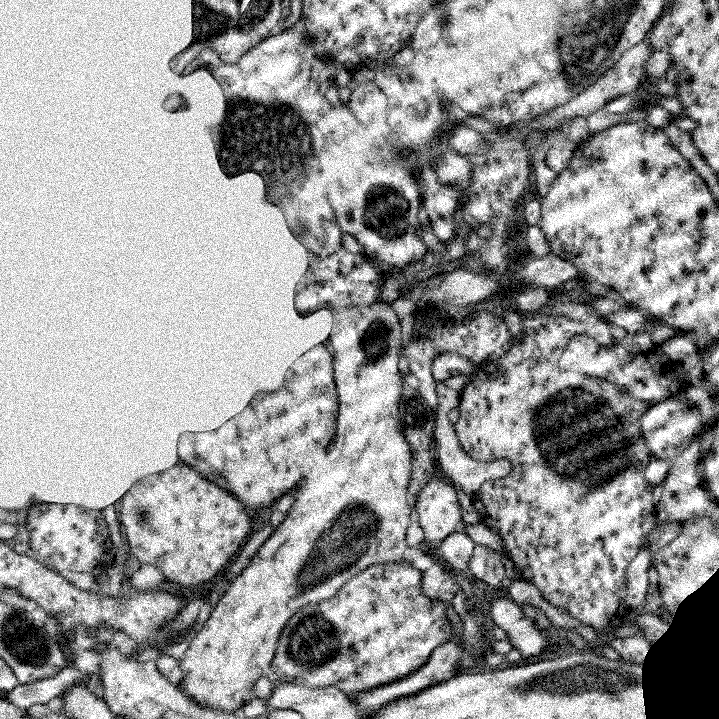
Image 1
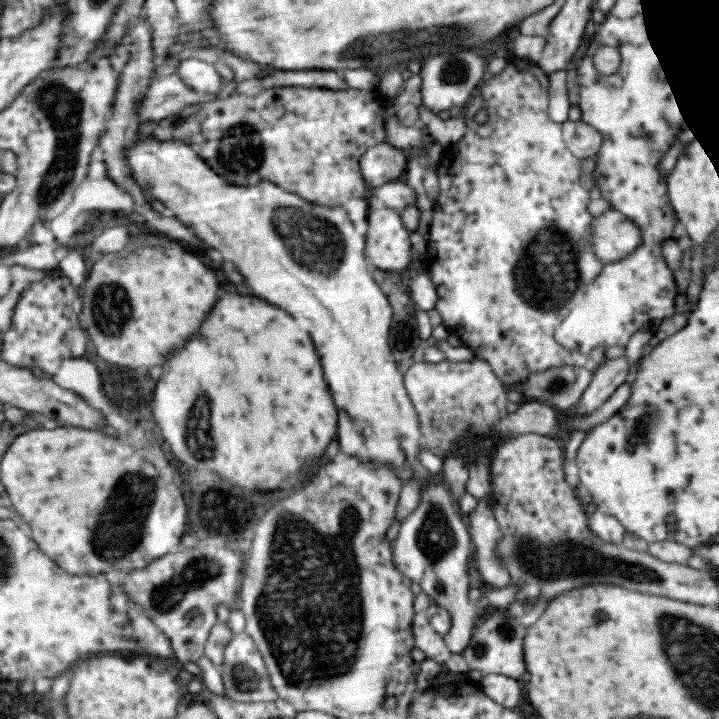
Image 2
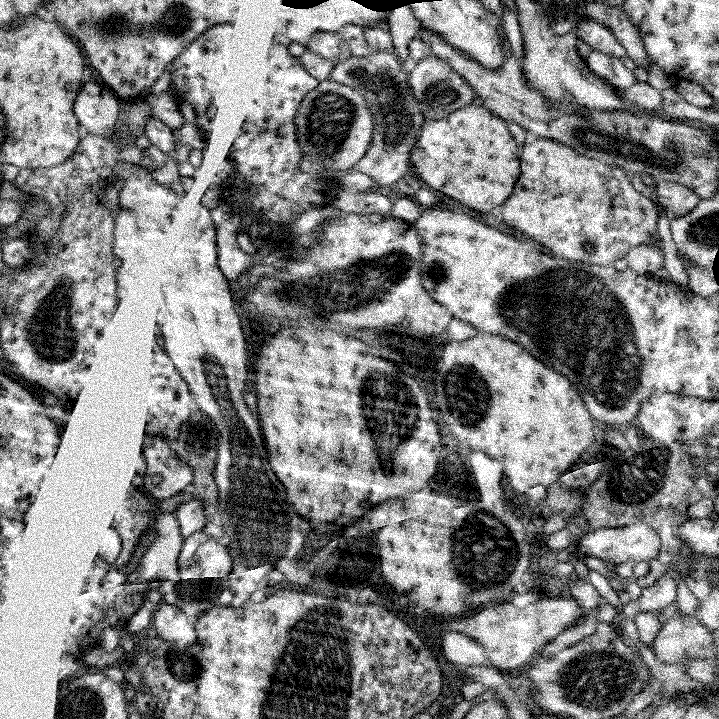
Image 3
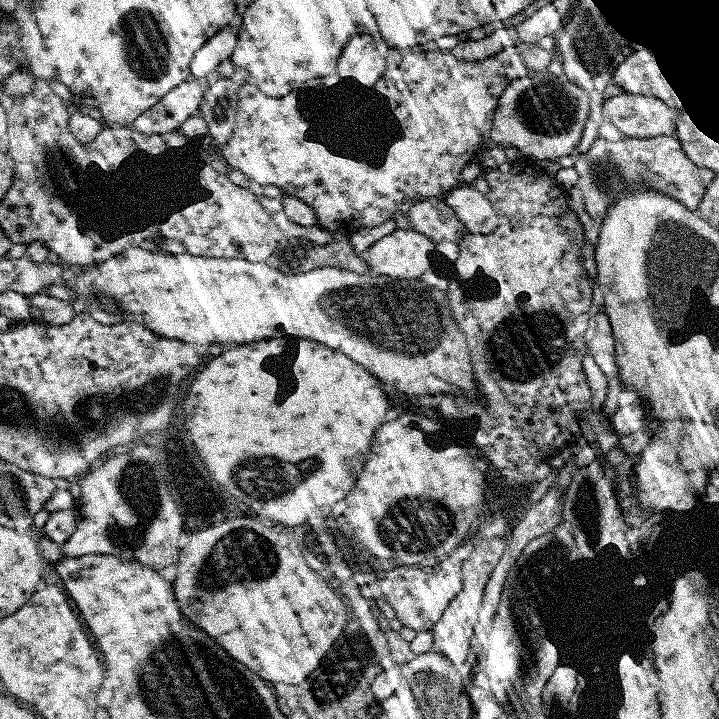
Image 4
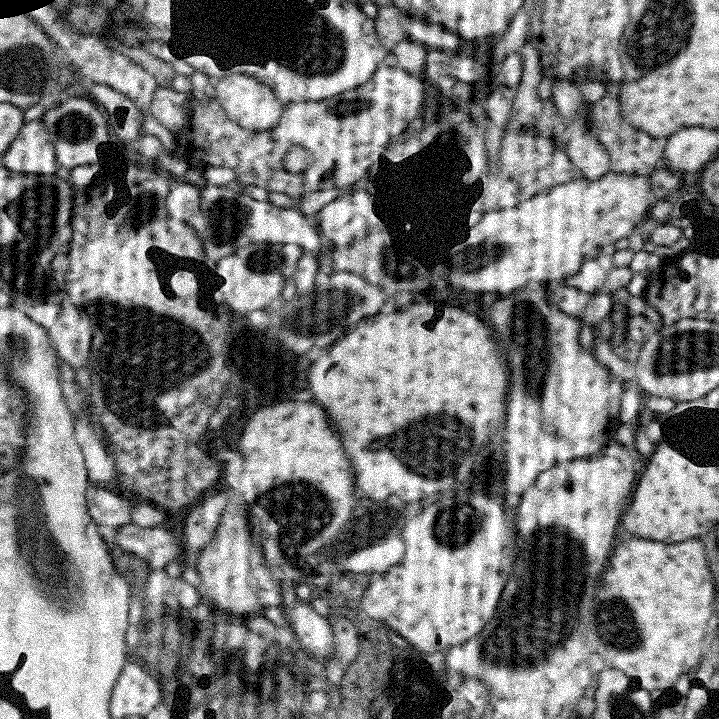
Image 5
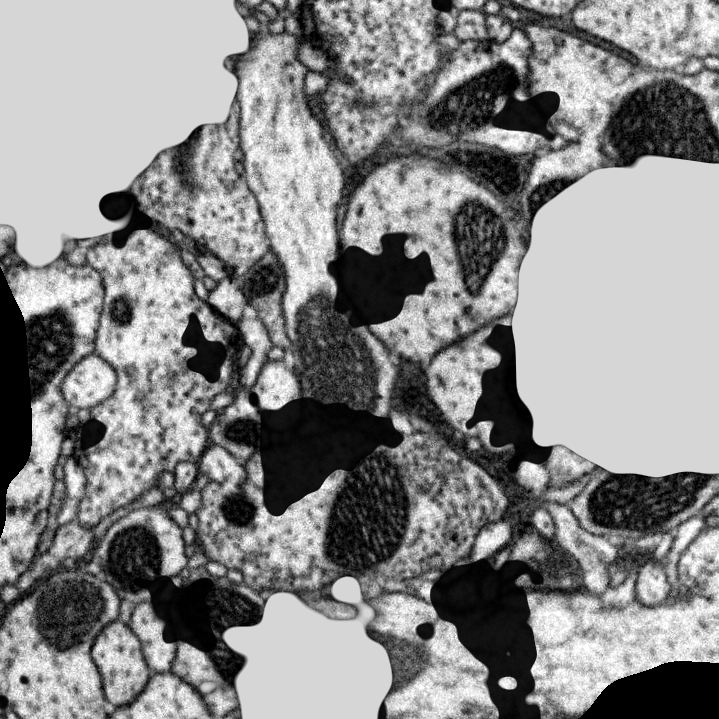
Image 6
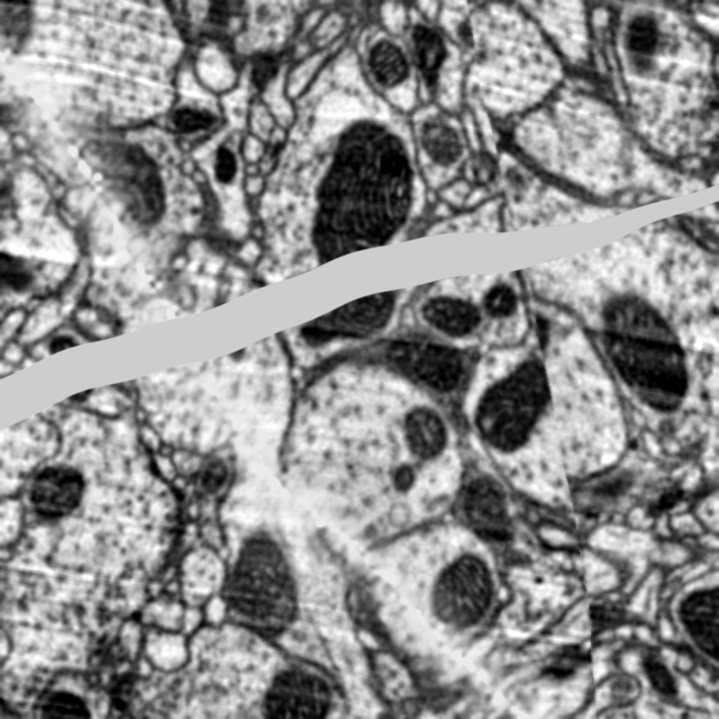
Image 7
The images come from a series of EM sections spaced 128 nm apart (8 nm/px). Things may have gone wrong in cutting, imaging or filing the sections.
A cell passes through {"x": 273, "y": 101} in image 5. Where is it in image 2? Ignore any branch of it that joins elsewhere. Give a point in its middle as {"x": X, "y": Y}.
{"x": 615, "y": 237}

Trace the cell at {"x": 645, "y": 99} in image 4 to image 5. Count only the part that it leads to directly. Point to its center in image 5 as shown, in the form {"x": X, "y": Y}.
{"x": 31, "y": 152}

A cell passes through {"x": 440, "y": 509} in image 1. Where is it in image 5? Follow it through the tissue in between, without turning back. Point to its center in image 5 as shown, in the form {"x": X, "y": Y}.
{"x": 250, "y": 277}

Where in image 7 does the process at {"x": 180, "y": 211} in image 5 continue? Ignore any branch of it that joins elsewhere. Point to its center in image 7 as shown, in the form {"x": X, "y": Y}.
{"x": 166, "y": 652}

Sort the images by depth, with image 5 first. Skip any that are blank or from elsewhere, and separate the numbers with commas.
5, 3, 6, 4, 7, 2, 1

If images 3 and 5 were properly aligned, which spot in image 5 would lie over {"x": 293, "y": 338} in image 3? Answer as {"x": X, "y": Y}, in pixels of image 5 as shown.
{"x": 484, "y": 356}

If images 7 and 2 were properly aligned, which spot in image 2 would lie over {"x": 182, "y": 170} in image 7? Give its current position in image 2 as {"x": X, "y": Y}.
{"x": 499, "y": 585}

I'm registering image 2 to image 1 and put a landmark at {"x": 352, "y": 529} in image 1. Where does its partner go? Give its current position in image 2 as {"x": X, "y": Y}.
{"x": 304, "y": 238}

